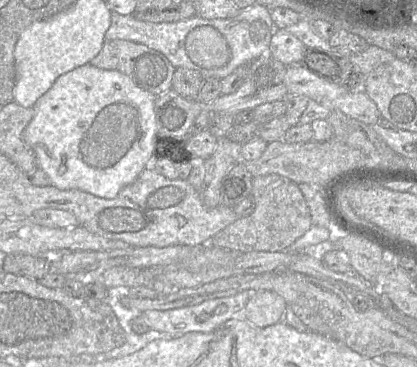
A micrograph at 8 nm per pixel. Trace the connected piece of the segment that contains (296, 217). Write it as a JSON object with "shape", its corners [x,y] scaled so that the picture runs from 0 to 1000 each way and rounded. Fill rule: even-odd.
{"shape":[[[667,474],[607,485],[604,534],[612,569],[604,583],[571,594],[504,654],[516,673],[561,687],[643,684],[688,678],[751,613],[743,575],[717,504]]]}

